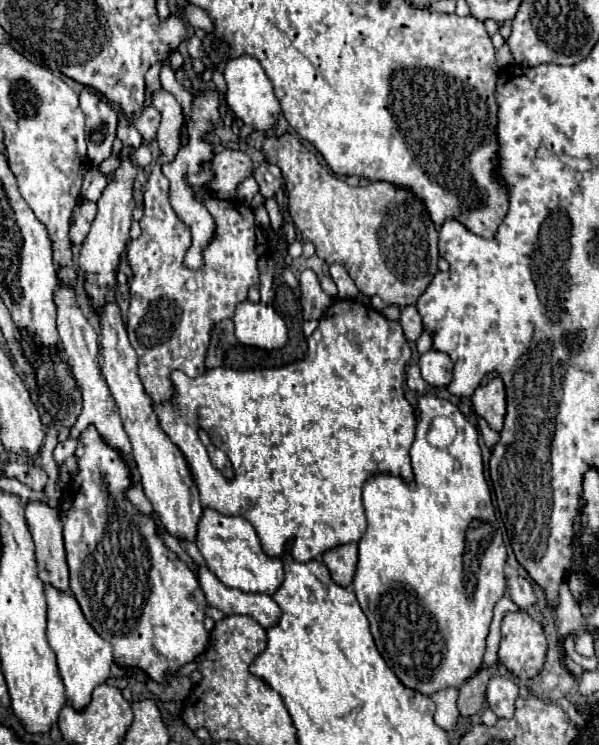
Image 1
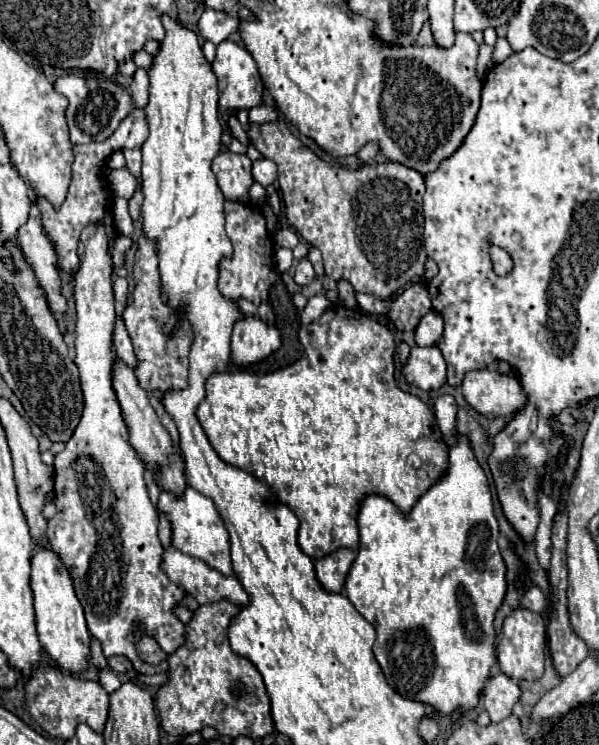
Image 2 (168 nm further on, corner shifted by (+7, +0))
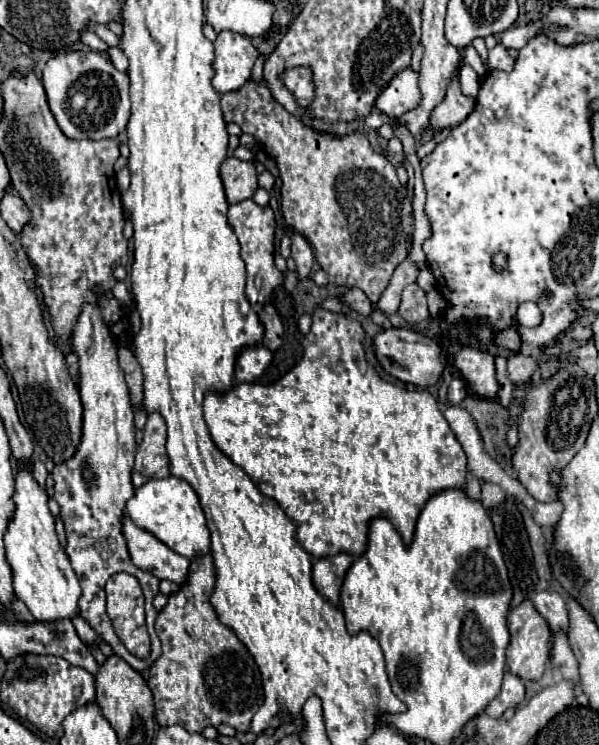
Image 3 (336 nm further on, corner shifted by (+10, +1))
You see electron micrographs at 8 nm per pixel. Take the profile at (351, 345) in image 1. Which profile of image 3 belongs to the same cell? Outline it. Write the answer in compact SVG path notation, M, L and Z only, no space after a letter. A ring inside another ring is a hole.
M316 309L312 313L312 329L302 341L304 355L292 371L288 371L282 379L278 379L272 385L240 383L240 385L234 385L224 397L216 395L216 393L208 393L204 399L204 419L208 423L208 429L210 429L210 435L212 435L212 441L216 443L216 447L226 457L230 457L238 467L242 467L266 497L274 499L282 507L282 511L288 515L288 519L296 525L296 539L316 559L326 557L326 555L336 555L336 553L348 553L348 555L360 557L368 547L370 521L378 519L378 517L388 519L400 533L404 545L410 545L412 537L414 537L416 519L418 519L420 511L424 509L426 501L432 495L446 491L446 489L462 489L462 491L466 489L466 453L464 453L462 445L458 443L454 431L450 429L448 421L444 419L442 411L438 409L434 395L428 391L412 391L402 385L382 381L366 361L362 339L364 339L364 329L358 321L354 321L342 313Z

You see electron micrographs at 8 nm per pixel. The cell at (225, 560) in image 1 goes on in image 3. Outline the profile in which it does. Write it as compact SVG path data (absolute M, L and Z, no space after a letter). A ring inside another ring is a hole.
M166 477L166 479L148 479L142 487L134 491L134 495L128 499L124 513L140 527L158 537L164 545L168 545L172 551L184 557L194 557L210 551L210 531L206 527L206 519L198 501L198 495L194 495L194 489L178 477Z

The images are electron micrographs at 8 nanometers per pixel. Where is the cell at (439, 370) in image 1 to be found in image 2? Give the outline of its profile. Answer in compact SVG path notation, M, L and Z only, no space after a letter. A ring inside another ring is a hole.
M413 346L403 376L409 384L415 384L423 390L437 390L445 384L445 358L437 346L421 348Z

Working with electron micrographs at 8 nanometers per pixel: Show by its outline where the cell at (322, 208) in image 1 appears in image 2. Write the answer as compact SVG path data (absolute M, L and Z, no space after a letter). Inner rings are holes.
M285 122L251 124L249 138L261 156L273 160L279 168L279 188L283 192L283 204L289 224L311 246L317 246L323 254L325 274L333 280L349 280L355 292L367 292L379 300L387 300L397 294L407 282L425 280L425 246L421 236L423 224L423 194L425 182L419 172L401 168L401 164L383 162L377 166L363 166L359 170L347 170L337 164L319 160L299 138L295 138Z

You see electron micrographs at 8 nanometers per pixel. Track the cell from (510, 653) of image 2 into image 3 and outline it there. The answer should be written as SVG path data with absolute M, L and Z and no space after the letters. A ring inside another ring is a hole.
M524 599L518 607L514 607L508 615L508 629L510 629L510 645L506 651L508 657L508 669L518 675L524 681L536 681L542 677L544 673L544 665L550 657L550 627L546 623L546 619L536 611L536 607L532 605L530 599Z

